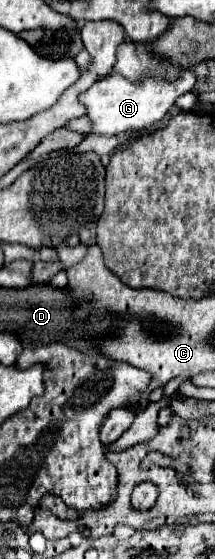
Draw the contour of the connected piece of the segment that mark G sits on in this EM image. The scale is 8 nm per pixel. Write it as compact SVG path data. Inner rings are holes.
M112 72L110 78L94 82L86 92L80 96L80 104L86 108L86 118L92 122L92 130L84 136L118 136L120 132L140 132L150 128L152 124L160 122L168 110L174 106L176 98L190 92L192 86L196 84L196 74L194 72L184 72L178 80L174 82L164 82L164 80L154 80L146 78L140 84L132 84L118 72ZM144 86L150 86L150 94Z

